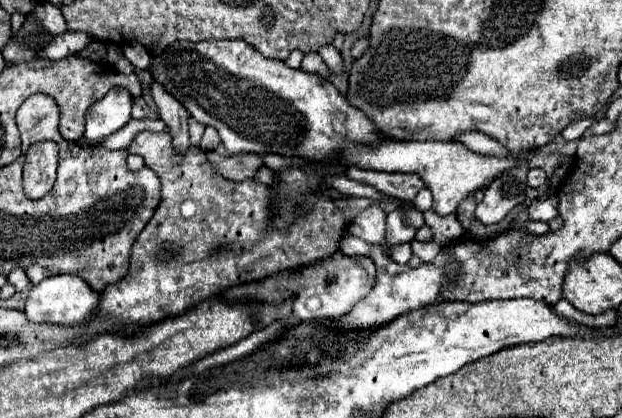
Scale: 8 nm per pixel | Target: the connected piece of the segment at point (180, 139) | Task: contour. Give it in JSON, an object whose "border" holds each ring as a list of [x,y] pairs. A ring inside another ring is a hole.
{"border":[[[151,85],[151,95],[155,105],[159,107],[159,117],[167,123],[169,133],[173,137],[173,147],[177,149],[177,153],[187,153],[189,151],[189,113],[185,113],[185,107],[175,99],[169,97],[169,93],[165,93],[159,85]]]}

